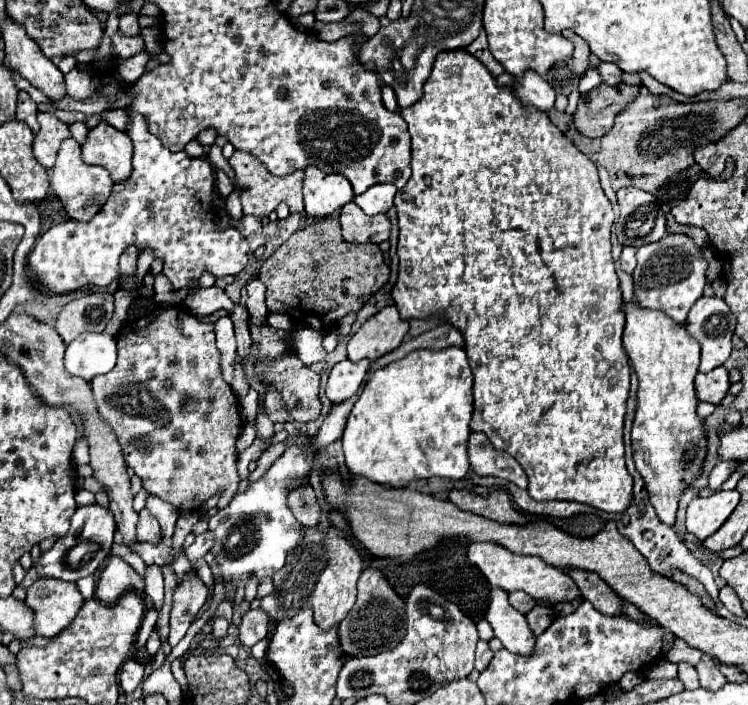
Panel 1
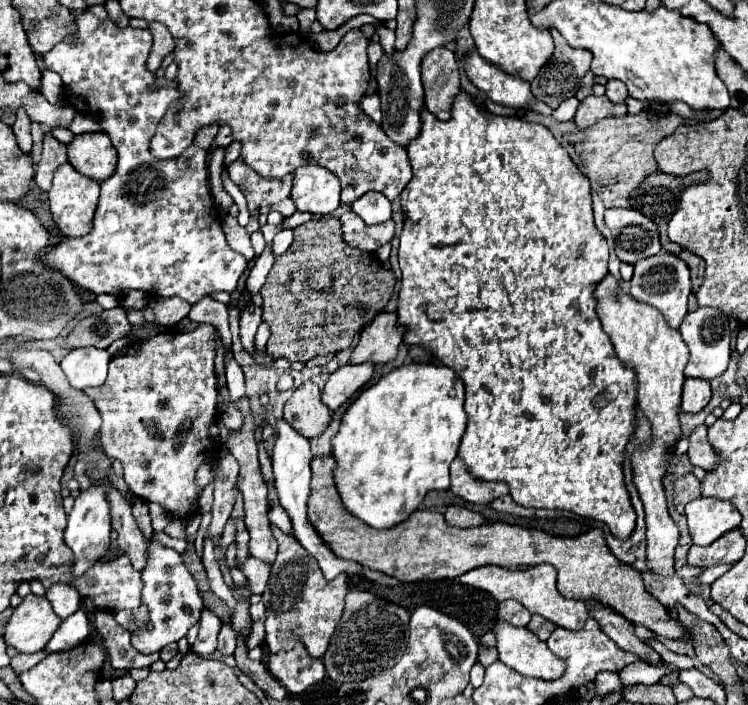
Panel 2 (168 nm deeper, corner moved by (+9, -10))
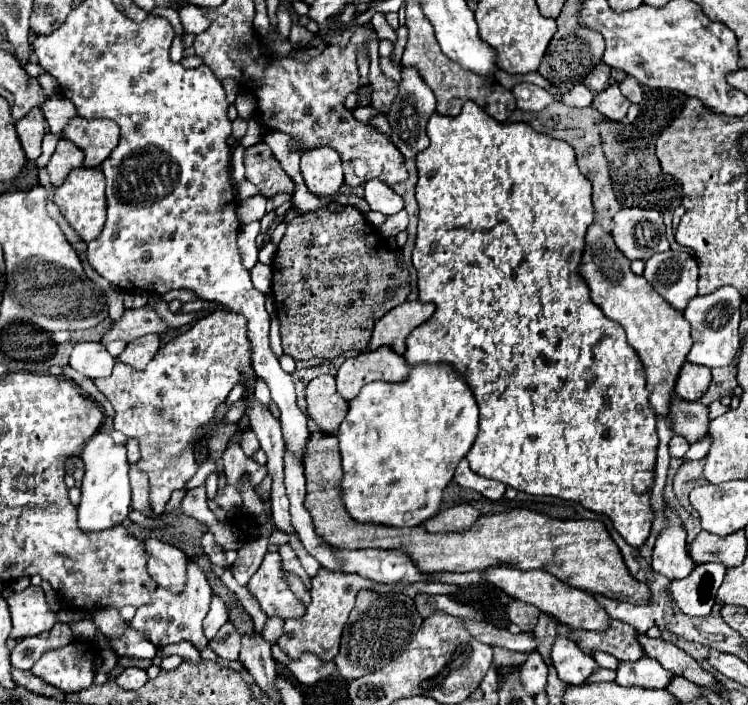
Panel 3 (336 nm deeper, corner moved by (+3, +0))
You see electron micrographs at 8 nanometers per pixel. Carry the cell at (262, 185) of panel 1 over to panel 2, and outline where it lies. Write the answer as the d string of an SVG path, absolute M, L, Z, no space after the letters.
M242 160L232 162L228 166L228 174L248 198L250 216L256 218L256 214L268 214L272 210L278 210L282 216L292 216L296 212L296 206L290 198L292 188L290 174L284 176L282 180L266 180Z

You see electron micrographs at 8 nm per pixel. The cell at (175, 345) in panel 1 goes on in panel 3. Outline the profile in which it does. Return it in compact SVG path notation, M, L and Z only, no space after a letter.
M212 312L210 316L198 320L194 328L176 336L166 346L162 346L146 370L138 372L126 364L116 362L112 376L94 380L96 388L108 398L114 408L114 428L126 436L140 440L142 458L138 468L150 478L150 506L154 514L162 514L164 506L170 500L174 490L184 488L184 484L196 472L196 460L192 452L194 434L214 416L214 410L220 402L226 400L230 390L236 384L243 384L245 389L254 388L257 376L252 367L252 344L246 336L246 320L242 314L234 312Z

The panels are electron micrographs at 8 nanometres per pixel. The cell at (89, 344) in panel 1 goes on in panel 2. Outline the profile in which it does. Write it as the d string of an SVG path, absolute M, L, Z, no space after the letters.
M86 346L86 348L70 350L62 358L60 366L62 366L70 386L76 390L84 390L88 386L104 384L106 372L108 372L108 362L110 362L108 350Z

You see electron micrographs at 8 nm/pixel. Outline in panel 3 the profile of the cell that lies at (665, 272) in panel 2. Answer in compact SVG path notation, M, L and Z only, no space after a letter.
M662 252L662 254L654 254L652 258L646 260L646 270L644 270L644 278L652 284L654 290L658 290L664 300L674 306L676 310L684 310L688 300L692 300L698 294L698 264L696 258L690 256L688 252Z

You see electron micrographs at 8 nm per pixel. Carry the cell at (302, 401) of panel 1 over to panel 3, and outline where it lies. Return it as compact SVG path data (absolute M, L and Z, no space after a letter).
M322 374L308 384L306 402L308 416L312 416L326 434L334 434L348 412L348 402L336 392L336 380L330 374Z

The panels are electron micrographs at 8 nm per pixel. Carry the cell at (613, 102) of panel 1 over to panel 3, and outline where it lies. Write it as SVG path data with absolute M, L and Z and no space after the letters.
M612 84L606 90L602 90L602 92L596 94L592 106L600 114L604 114L606 118L610 118L610 120L622 120L626 116L626 112L628 112L630 102L622 96L618 84Z

